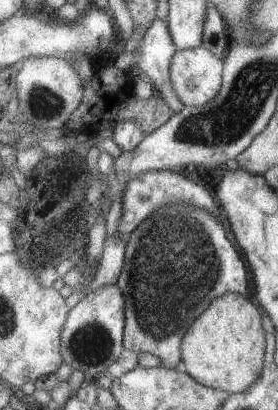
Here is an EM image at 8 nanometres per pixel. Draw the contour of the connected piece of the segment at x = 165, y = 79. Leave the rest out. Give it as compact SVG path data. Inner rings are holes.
M158 18L146 33L141 55L133 53L127 63L136 62L143 71L144 77L149 79L155 92L158 92L176 113L181 113L187 105L179 97L173 77L171 77L171 63L179 46L173 39L169 19Z

